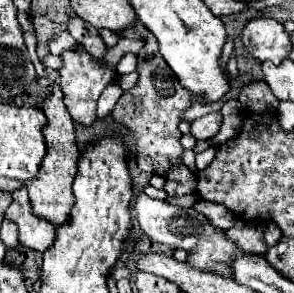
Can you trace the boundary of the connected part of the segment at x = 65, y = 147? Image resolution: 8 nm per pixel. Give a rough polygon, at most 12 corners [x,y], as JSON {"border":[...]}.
{"border":[[60,86],[42,102],[46,158],[26,182],[32,212],[70,220],[78,146]]}

